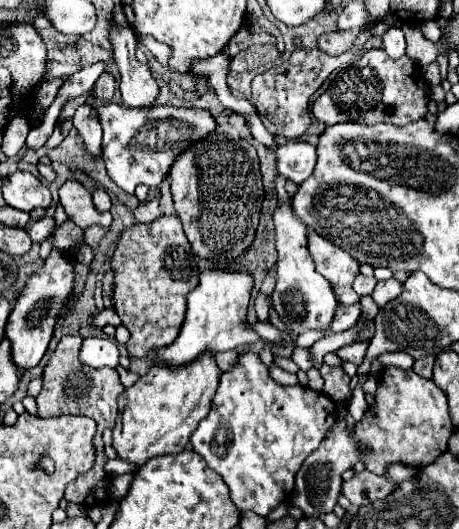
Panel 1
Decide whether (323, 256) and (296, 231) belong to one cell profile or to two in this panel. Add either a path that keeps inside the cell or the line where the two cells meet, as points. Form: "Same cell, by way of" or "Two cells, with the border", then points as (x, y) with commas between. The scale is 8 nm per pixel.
Two cells, with the border (309, 233), (307, 247), (310, 250), (311, 259), (314, 259), (316, 270), (330, 282), (336, 300), (339, 303)

